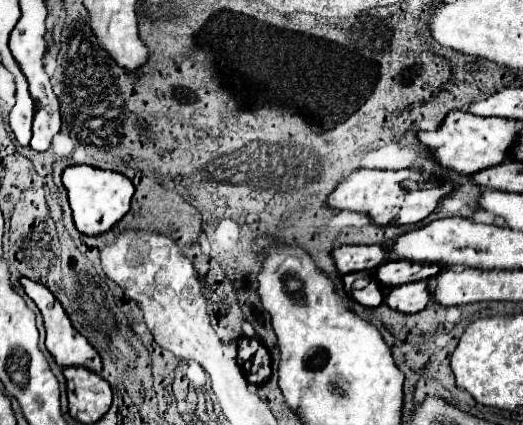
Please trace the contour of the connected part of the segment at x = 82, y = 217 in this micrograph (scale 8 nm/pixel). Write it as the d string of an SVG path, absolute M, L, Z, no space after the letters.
M69 166L63 172L63 184L69 192L69 204L73 210L75 226L81 234L87 236L99 236L109 232L117 222L125 218L129 212L129 202L133 198L133 184L127 176L119 172L99 170L93 166Z

